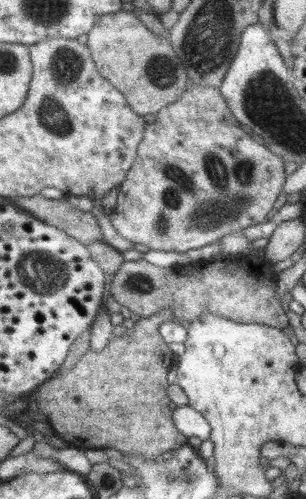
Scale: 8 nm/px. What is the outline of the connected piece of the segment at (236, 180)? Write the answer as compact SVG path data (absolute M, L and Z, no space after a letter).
M200 84L191 85L192 88L184 90L182 97L156 114L154 122L146 124L146 133L144 139L138 147L138 153L132 167L127 171L124 181L121 181L120 190L117 197L117 205L114 211L108 215L116 231L126 240L134 243L142 243L149 249L158 251L179 251L184 253L190 249L198 249L204 245L210 245L221 240L224 236L231 236L240 232L250 225L256 225L266 221L266 216L276 203L276 199L281 194L282 186L285 184L287 175L284 171L286 162L278 157L258 141L252 140L252 137L240 127L240 122L234 119L230 113L221 91L218 88L200 86Z

